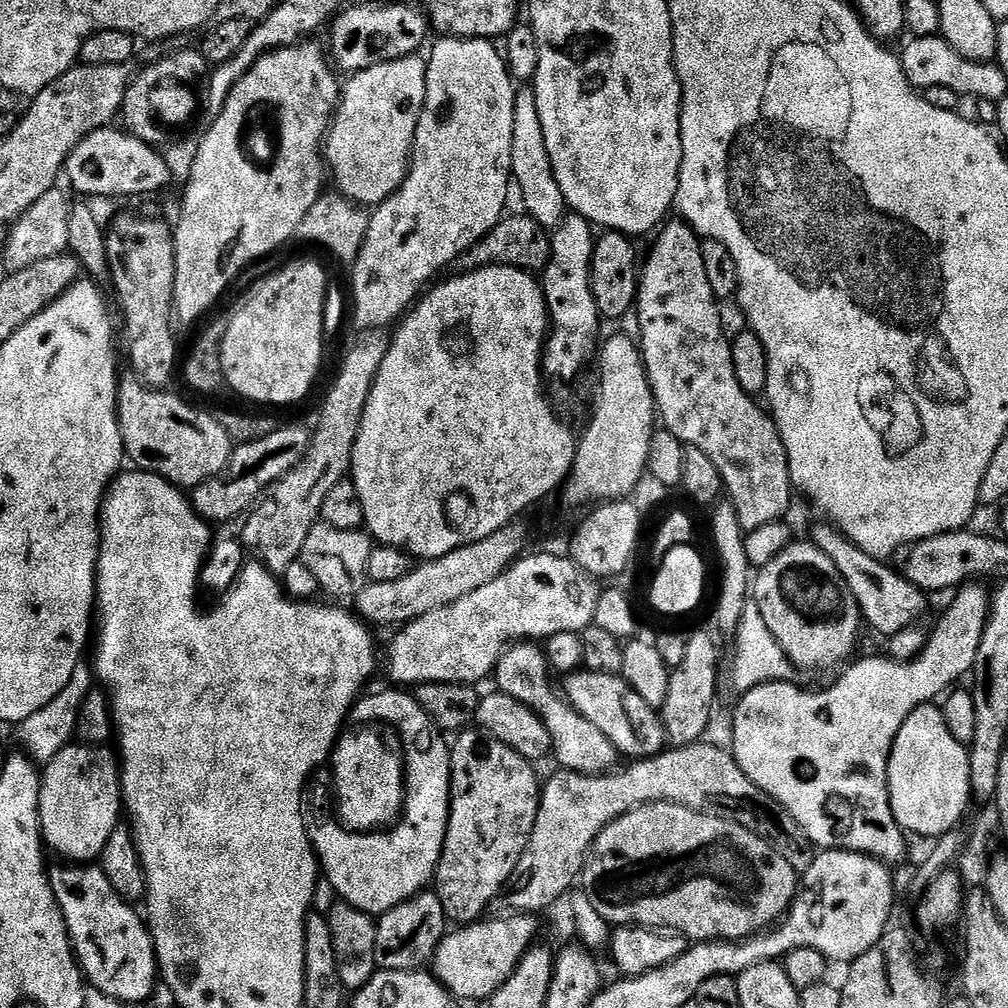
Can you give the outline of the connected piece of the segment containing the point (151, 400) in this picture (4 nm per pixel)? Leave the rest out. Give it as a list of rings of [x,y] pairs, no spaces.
[[[135,374],[119,381],[116,390],[116,413],[120,419],[120,429],[124,439],[124,451],[127,459],[132,460],[137,469],[142,472],[153,472],[156,476],[168,480],[181,490],[197,488],[202,482],[214,478],[227,468],[232,461],[234,441],[230,434],[220,425],[215,415],[203,412],[192,404],[187,404],[180,396],[175,396],[172,390],[157,390],[148,384],[143,384]]]

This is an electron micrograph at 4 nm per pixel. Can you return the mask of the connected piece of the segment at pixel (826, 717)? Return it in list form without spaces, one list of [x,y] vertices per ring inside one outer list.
[[[969,582],[953,595],[957,596],[953,598],[952,605],[941,614],[936,629],[931,629],[928,643],[913,660],[901,662],[883,655],[857,659],[848,666],[853,668],[845,667],[844,677],[825,692],[807,692],[804,688],[795,688],[795,683],[777,682],[760,684],[743,693],[745,696],[741,698],[736,717],[732,720],[730,751],[746,778],[786,806],[817,849],[843,848],[845,852],[867,852],[889,866],[896,866],[907,854],[905,833],[892,813],[888,793],[888,759],[898,730],[902,730],[912,711],[943,697],[955,685],[952,684],[955,680],[962,679],[967,672],[969,675],[975,669],[990,607],[989,590],[978,585]]]

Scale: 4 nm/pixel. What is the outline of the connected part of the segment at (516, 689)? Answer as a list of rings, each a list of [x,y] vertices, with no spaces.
[[[532,642],[511,645],[501,656],[494,673],[495,687],[499,691],[510,694],[510,698],[518,698],[518,702],[530,706],[542,718],[552,738],[551,755],[554,760],[556,756],[561,769],[591,776],[615,769],[618,753],[610,738],[606,738],[594,722],[586,722],[586,718],[564,698],[561,689],[552,685],[552,678],[554,672],[549,667],[545,649]]]

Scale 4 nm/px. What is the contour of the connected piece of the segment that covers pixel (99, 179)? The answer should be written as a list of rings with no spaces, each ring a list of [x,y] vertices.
[[[109,126],[106,128],[99,128],[97,132],[91,132],[91,134],[88,135],[87,138],[77,146],[77,148],[72,151],[70,154],[70,158],[68,159],[67,165],[66,165],[66,180],[68,176],[68,180],[70,183],[72,183],[71,191],[73,193],[81,192],[81,197],[84,198],[92,198],[88,196],[144,196],[147,194],[147,192],[160,192],[163,190],[164,187],[167,186],[168,183],[172,180],[172,168],[170,165],[167,164],[166,161],[164,161],[164,156],[162,153],[163,151],[157,150],[153,145],[150,145],[145,142],[145,140],[139,140],[137,136],[132,135],[131,132],[127,130],[121,130],[119,127],[116,126]]]

